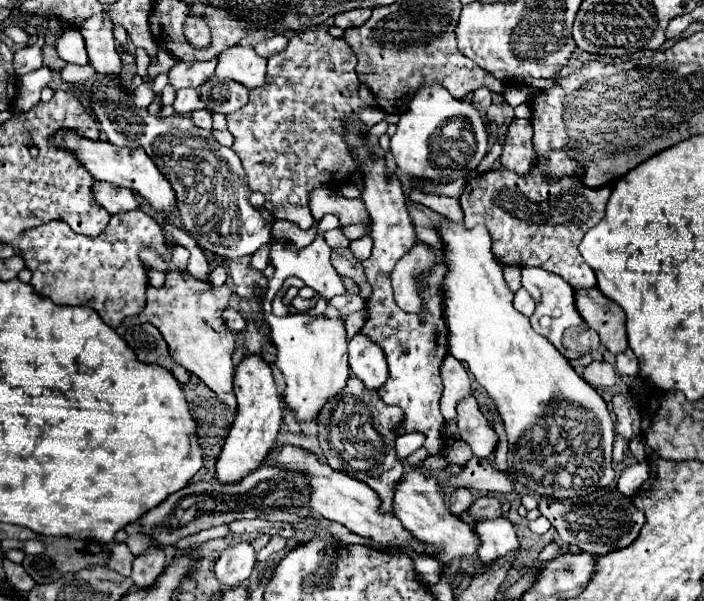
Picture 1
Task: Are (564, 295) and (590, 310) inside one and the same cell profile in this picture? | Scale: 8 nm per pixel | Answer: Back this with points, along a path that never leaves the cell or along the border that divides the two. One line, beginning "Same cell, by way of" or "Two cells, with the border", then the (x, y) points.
Two cells, with the border (575, 290), (576, 307), (579, 309), (580, 315), (584, 318), (584, 321), (587, 321), (588, 325), (600, 334), (602, 349)

